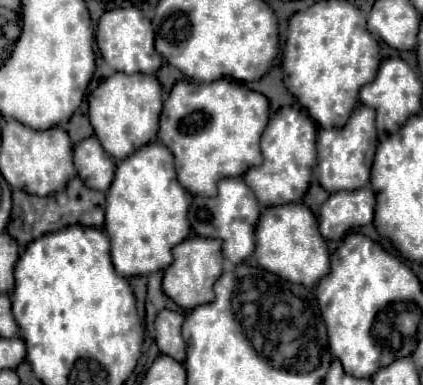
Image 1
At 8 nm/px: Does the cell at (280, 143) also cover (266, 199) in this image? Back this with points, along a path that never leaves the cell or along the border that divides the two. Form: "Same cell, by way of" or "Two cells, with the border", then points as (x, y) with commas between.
Same cell, by way of (282, 159), (256, 182)

